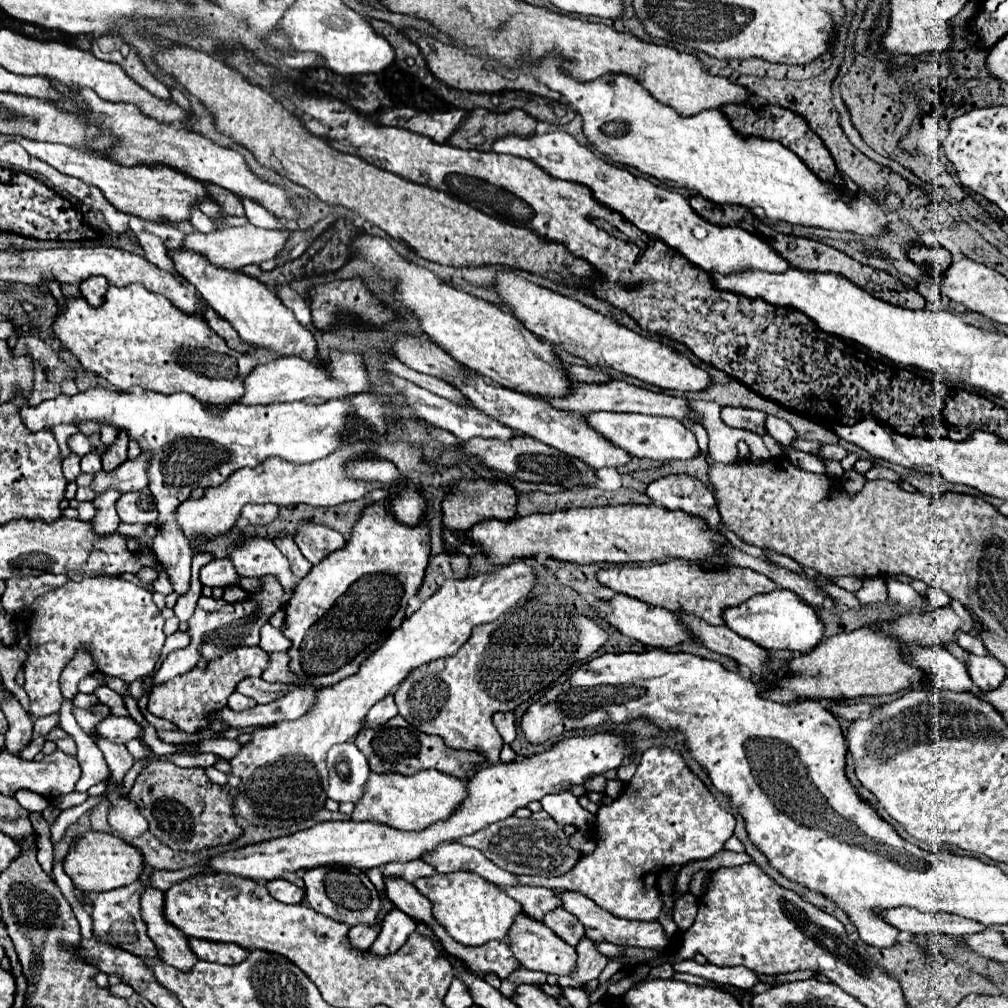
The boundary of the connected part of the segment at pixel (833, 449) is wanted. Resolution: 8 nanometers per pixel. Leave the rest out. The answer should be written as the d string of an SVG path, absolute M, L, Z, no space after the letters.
M821 446L821 458L831 458L831 460L843 460L847 456L847 450L841 446Z

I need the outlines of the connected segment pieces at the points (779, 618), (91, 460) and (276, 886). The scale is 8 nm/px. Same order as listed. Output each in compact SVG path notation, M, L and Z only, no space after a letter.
M773 590L771 594L757 594L743 602L741 606L725 608L723 622L727 628L737 632L739 636L753 640L757 646L767 650L787 648L791 652L811 652L813 646L821 640L823 624L813 606L799 600L791 590Z
M93 452L85 454L85 456L81 458L81 470L87 472L87 474L99 472L99 470L101 470L101 458L99 458L99 454L93 454Z
M283 878L271 880L271 882L267 882L265 886L267 886L269 894L271 894L275 900L285 902L285 904L297 904L297 902L301 902L301 898L303 898L303 890L297 888L295 884L291 884L291 882L283 880Z

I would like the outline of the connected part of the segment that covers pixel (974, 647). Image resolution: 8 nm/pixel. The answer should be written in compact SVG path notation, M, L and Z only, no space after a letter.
M957 632L957 644L959 644L963 650L969 650L969 652L973 652L973 654L977 654L977 656L987 654L987 650L985 650L981 638L975 636L975 634L969 634L969 632Z

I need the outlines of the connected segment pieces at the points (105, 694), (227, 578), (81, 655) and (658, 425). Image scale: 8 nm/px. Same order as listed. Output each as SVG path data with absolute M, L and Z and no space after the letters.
M99 686L93 694L95 694L97 698L101 698L103 704L107 704L107 706L113 708L113 716L129 716L127 708L123 708L121 696L119 696L117 692L113 692L111 688L107 688L107 686Z
M213 560L205 564L199 572L199 580L203 586L227 586L227 584L237 584L239 574L235 572L231 560Z
M79 650L75 654L75 658L63 668L61 672L61 692L65 698L73 700L73 696L77 694L77 684L79 680L83 680L85 676L89 676L93 670L98 670L97 666L93 666L93 660L91 660L91 654L85 650Z
M591 412L585 416L585 422L605 436L617 448L629 452L629 456L651 458L651 460L687 460L699 452L693 432L689 432L679 420L669 420L667 416L641 416L635 412Z

